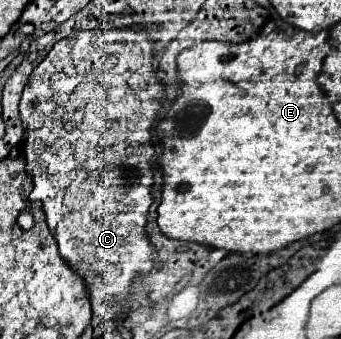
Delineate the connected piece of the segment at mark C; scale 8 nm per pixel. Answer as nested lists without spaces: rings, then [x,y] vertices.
[[[141,24],[133,26],[133,28],[121,28],[121,30],[109,30],[109,32],[103,32],[103,30],[75,32],[71,38],[59,40],[53,46],[53,50],[47,54],[47,58],[33,70],[33,74],[29,76],[29,82],[23,90],[21,104],[19,104],[19,114],[21,114],[23,126],[25,126],[23,152],[25,152],[25,160],[27,160],[27,174],[33,178],[33,184],[35,184],[28,202],[33,203],[34,200],[43,202],[43,208],[47,214],[47,224],[59,244],[59,254],[85,278],[87,284],[93,282],[93,274],[99,274],[107,284],[107,298],[115,298],[117,302],[121,302],[129,296],[133,278],[137,274],[149,274],[157,260],[155,246],[149,242],[149,238],[145,234],[145,216],[153,202],[151,200],[151,184],[153,184],[151,160],[155,156],[155,148],[153,148],[153,144],[149,144],[149,136],[151,136],[151,126],[155,122],[155,116],[165,102],[165,88],[155,78],[157,70],[153,68],[155,66],[153,46],[155,46],[155,42],[147,38],[147,30]]]

